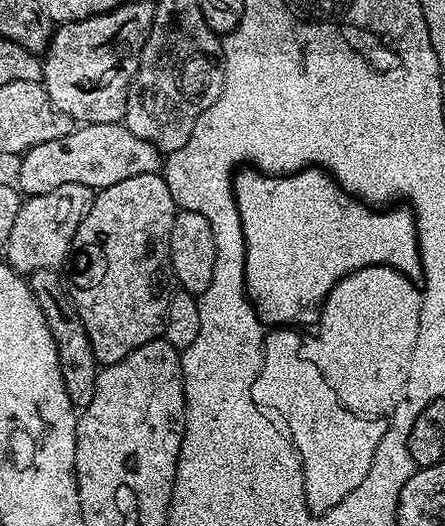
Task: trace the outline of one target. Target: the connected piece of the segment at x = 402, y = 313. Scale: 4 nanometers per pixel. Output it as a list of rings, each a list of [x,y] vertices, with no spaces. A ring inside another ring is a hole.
[[[372,262],[364,264],[362,272],[344,270],[334,282],[332,288],[316,296],[314,292],[298,292],[302,296],[302,306],[292,318],[280,318],[278,314],[266,312],[260,306],[258,294],[256,298],[252,292],[242,292],[250,298],[250,306],[254,306],[262,316],[268,316],[278,328],[322,328],[320,334],[320,350],[318,362],[324,370],[324,376],[334,384],[340,398],[362,412],[398,412],[398,400],[405,393],[407,374],[414,362],[414,350],[418,350],[418,334],[422,334],[422,314],[426,310],[416,310],[418,296],[408,286],[408,272],[386,262]],[[306,296],[314,296],[308,304],[304,304]]]

